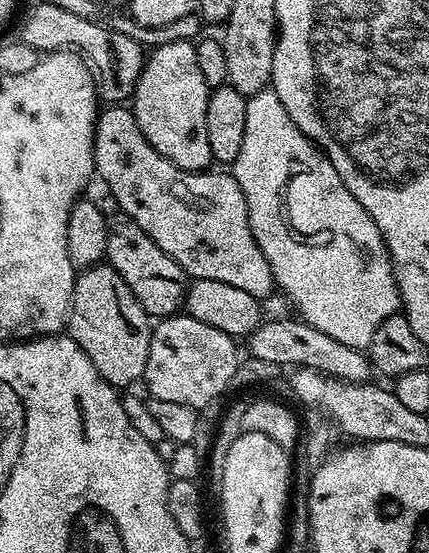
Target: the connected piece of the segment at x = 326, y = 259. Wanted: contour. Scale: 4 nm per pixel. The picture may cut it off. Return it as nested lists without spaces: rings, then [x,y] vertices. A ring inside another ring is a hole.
[[[274,88],[262,90],[248,97],[247,107],[245,108],[245,141],[241,144],[241,152],[233,164],[233,177],[237,180],[237,184],[245,196],[251,231],[257,240],[257,244],[265,252],[265,258],[269,260],[276,287],[280,291],[283,289],[291,297],[292,304],[299,309],[298,317],[307,325],[325,332],[325,336],[333,336],[333,340],[337,340],[341,344],[349,344],[353,348],[366,351],[373,340],[373,332],[377,332],[377,327],[381,325],[381,320],[398,314],[401,310],[399,289],[395,283],[395,273],[391,267],[391,254],[387,251],[387,245],[373,220],[373,216],[369,216],[369,212],[365,212],[365,208],[361,208],[358,200],[351,195],[349,188],[345,188],[337,168],[333,168],[333,164],[327,159],[327,155],[311,139],[304,136],[301,128],[297,128],[297,124],[289,116],[289,112],[285,112],[285,104],[281,104]]]

